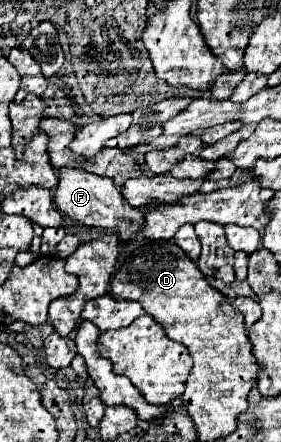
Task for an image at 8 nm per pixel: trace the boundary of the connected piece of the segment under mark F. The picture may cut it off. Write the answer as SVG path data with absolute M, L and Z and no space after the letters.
M66 168L58 170L58 186L54 190L54 202L62 214L72 218L78 224L84 222L108 222L110 230L116 230L122 240L134 238L144 220L144 212L132 208L120 194L120 190L114 186L114 182L106 176L96 176L86 170L78 168Z

